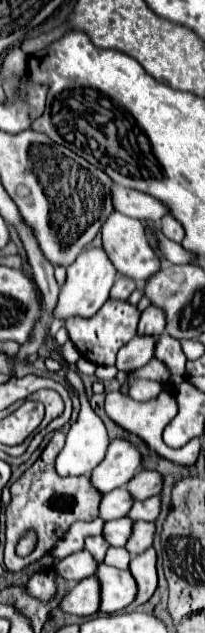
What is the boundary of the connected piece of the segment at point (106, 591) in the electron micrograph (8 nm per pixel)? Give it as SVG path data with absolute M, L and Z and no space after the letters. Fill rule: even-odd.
M98 565L94 577L100 583L100 611L116 613L134 601L136 585L130 571L122 571L110 565Z

